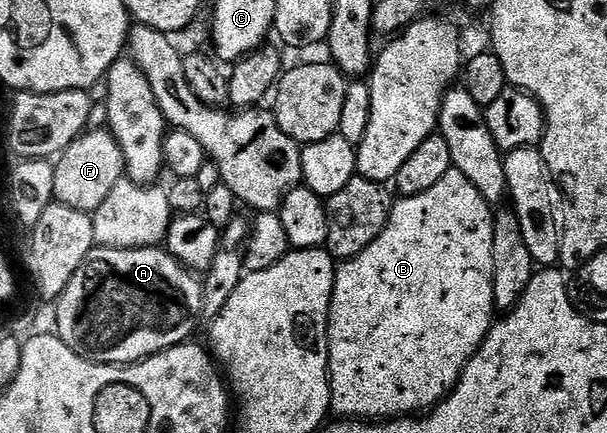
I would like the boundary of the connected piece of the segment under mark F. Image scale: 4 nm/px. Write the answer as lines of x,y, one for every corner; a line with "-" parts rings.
106,129
84,131
63,150
62,155
54,160
54,164
54,202
64,203
69,205
69,209
88,213
94,213
105,202
105,197
109,197
113,185
117,185
117,181
124,178
127,169
121,145
117,145
117,141

